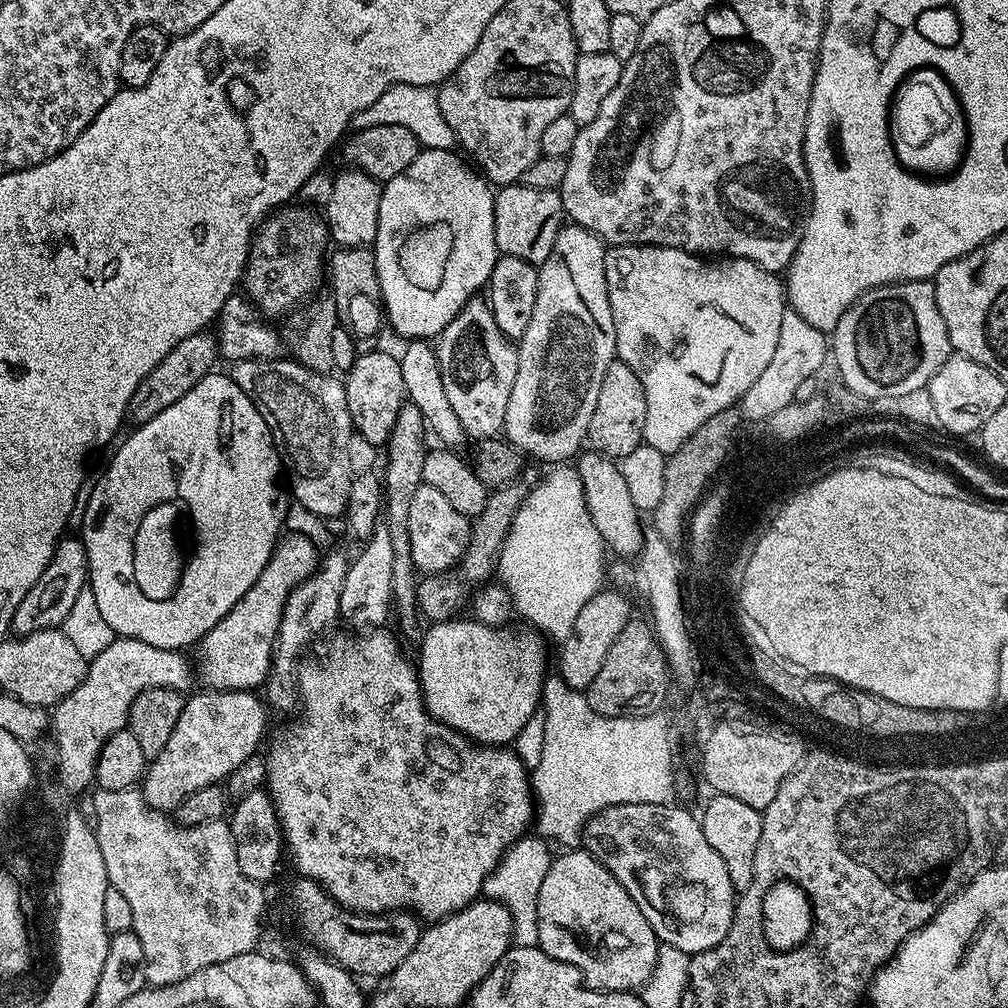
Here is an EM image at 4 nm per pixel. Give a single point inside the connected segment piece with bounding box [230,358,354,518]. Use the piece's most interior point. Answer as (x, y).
(306, 413)

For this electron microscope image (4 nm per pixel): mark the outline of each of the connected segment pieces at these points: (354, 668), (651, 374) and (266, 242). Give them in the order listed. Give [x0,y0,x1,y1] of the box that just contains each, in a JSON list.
[[265,630,534,922],[604,244,786,454],[243,206,330,318]]

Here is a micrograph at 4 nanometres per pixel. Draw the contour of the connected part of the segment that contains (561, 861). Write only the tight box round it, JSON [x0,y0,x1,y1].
[537,851,658,992]

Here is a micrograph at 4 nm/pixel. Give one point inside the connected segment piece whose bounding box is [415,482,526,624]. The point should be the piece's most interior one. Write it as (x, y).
(439, 596)

